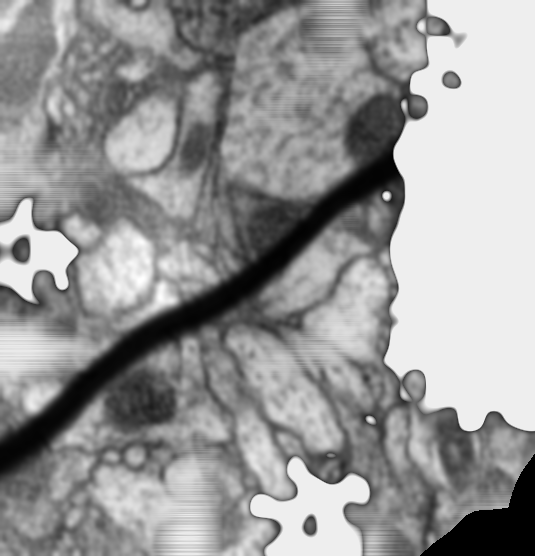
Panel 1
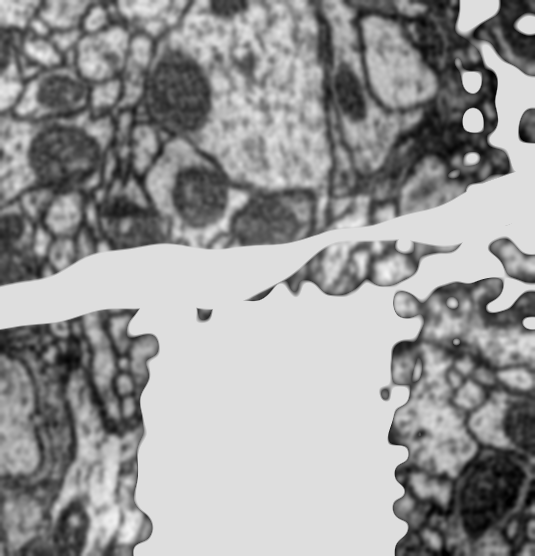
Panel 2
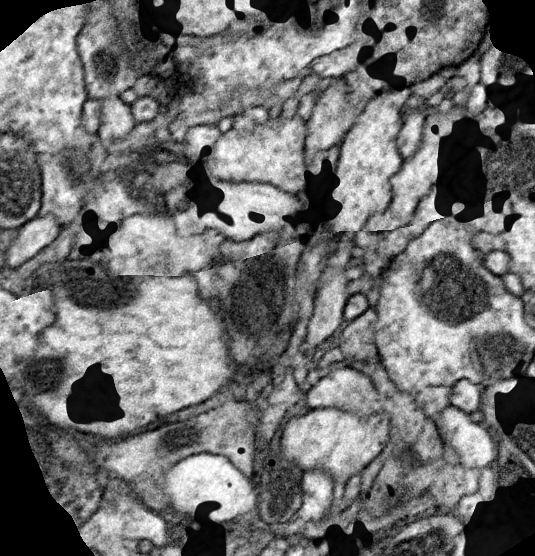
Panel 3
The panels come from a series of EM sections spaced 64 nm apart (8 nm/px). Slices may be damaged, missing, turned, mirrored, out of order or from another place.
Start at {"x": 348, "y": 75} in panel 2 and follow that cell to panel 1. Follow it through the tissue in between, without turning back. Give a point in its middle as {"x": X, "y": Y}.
{"x": 176, "y": 187}

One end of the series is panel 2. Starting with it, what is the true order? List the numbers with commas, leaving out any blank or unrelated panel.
2, 1, 3

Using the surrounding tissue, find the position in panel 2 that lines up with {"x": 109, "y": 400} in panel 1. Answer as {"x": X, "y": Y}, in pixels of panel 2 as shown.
{"x": 402, "y": 434}

